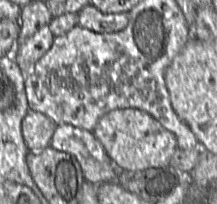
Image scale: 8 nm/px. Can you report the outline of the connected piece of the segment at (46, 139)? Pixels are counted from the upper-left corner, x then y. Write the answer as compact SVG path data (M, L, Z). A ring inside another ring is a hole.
M29 110L21 123L22 136L29 151L40 151L50 146L56 126L43 113Z

